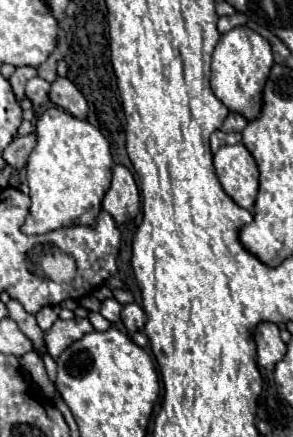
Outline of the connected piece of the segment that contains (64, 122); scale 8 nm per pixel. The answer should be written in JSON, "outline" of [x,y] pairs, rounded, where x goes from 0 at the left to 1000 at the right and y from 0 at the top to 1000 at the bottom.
{"outline":[[[191,243],[130,265],[116,307],[123,334],[89,375],[109,471],[75,531],[150,535],[205,517],[321,508],[382,412],[382,348],[369,320],[307,279],[266,275]]]}

